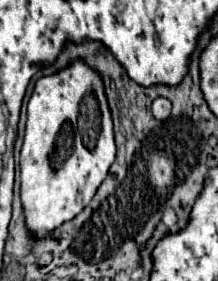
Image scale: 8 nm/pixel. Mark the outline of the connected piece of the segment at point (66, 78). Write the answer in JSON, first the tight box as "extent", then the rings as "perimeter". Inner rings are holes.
{"extent":[21,59,116,239],"perimeter":[[[75,59],[65,69],[41,77],[35,83],[27,105],[27,129],[21,147],[21,201],[27,229],[37,239],[83,211],[116,157],[105,85],[103,81],[97,85],[97,79],[101,79],[101,75],[95,69],[81,59]],[[85,93],[87,97],[83,97]]]}

